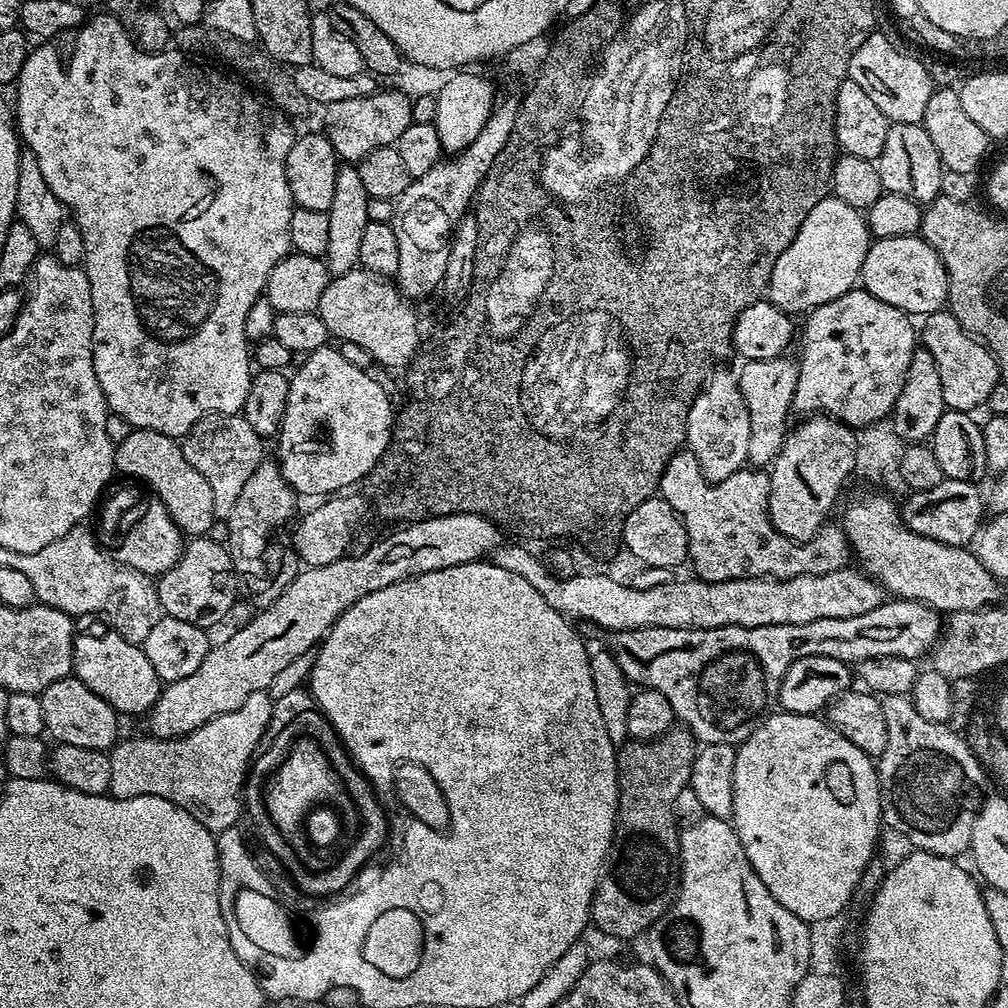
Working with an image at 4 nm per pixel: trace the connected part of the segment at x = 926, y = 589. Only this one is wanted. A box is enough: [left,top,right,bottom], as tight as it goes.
[842,496,998,614]

